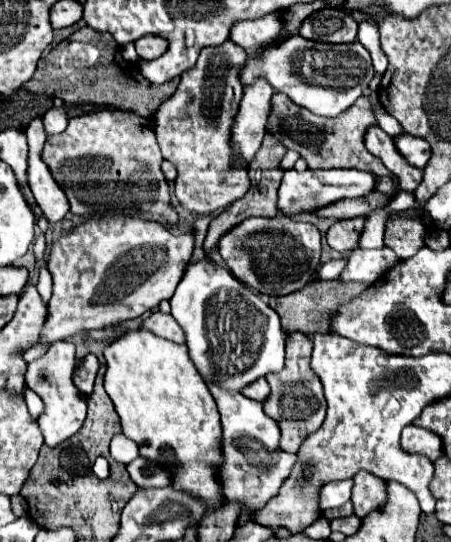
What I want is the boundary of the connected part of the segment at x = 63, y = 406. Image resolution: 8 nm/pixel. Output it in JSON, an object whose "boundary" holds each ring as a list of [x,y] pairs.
{"boundary":[[[65,340],[51,344],[47,354],[41,356],[39,360],[33,360],[27,366],[27,376],[25,376],[27,388],[37,392],[45,402],[45,412],[39,416],[37,424],[43,432],[45,444],[51,448],[59,446],[59,442],[73,436],[81,428],[87,414],[85,398],[83,394],[79,394],[77,386],[73,384],[73,368],[75,368],[75,344]]]}

